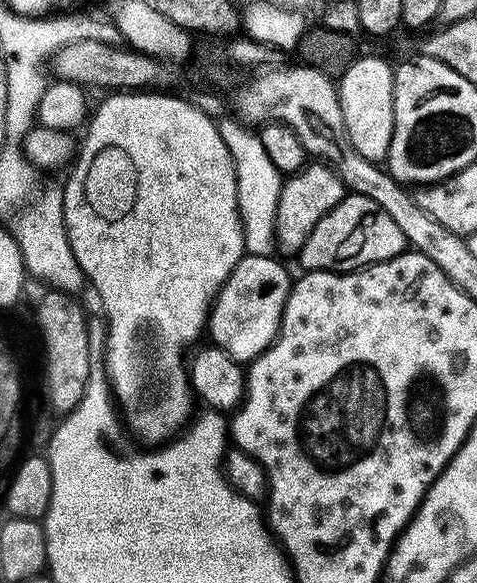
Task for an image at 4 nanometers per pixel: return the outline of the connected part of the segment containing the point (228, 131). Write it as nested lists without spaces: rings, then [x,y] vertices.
[[[241,120],[217,122],[220,139],[224,139],[224,147],[234,160],[236,171],[236,191],[238,192],[238,214],[242,220],[242,238],[246,244],[247,254],[255,253],[261,257],[271,256],[275,252],[274,224],[276,223],[276,207],[282,190],[283,174],[268,159],[268,151],[264,151],[264,143],[260,143],[257,132],[247,127]]]

